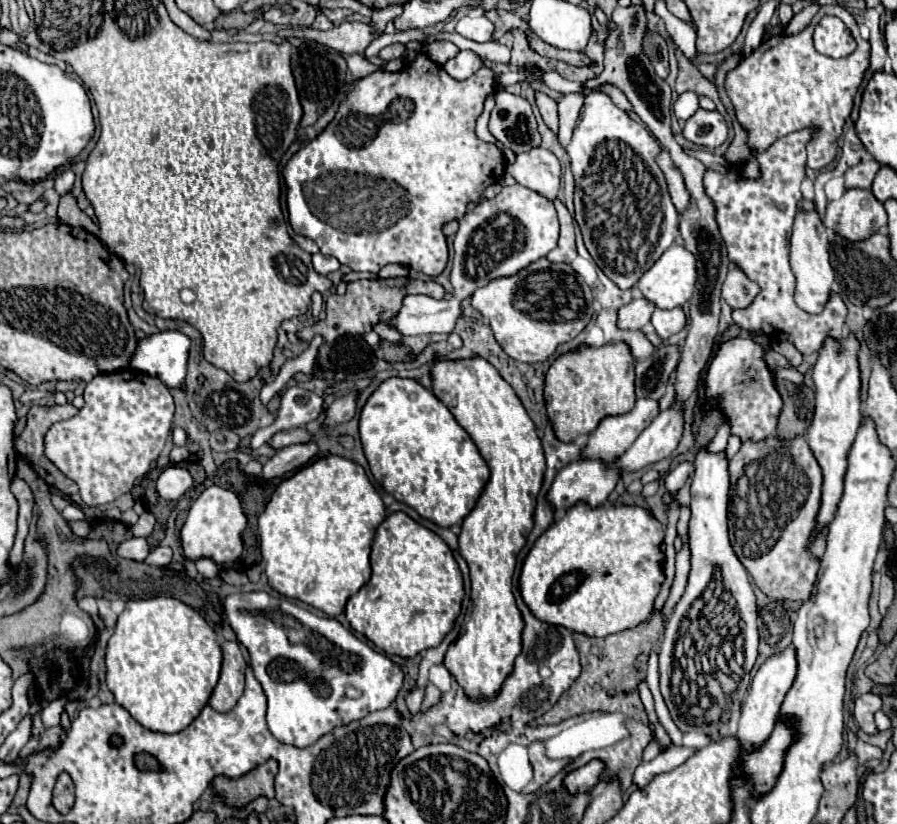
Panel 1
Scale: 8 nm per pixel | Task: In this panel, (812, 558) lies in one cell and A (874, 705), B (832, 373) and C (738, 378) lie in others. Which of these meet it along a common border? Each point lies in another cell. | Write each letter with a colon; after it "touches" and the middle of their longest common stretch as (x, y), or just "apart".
A: apart
B: touches (822, 481)
C: touches (759, 440)

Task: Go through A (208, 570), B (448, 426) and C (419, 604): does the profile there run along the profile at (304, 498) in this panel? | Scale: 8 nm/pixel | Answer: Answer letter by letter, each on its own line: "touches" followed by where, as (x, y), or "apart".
A: apart
B: touches (369, 475)
C: touches (369, 563)

